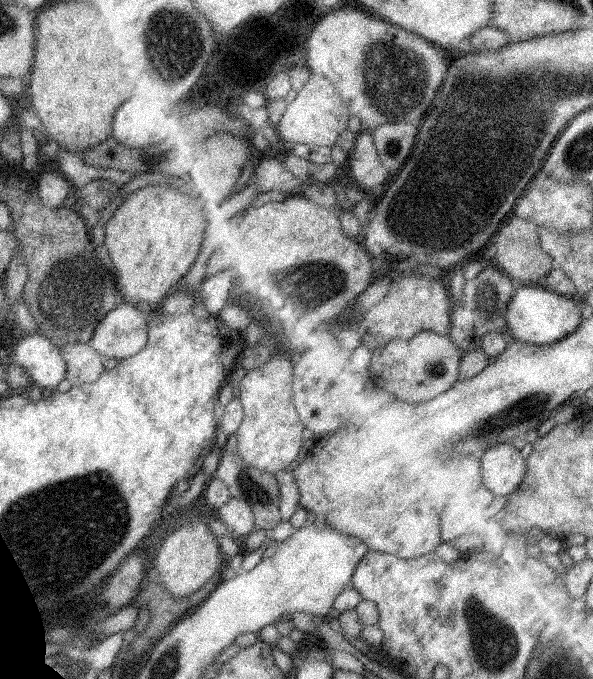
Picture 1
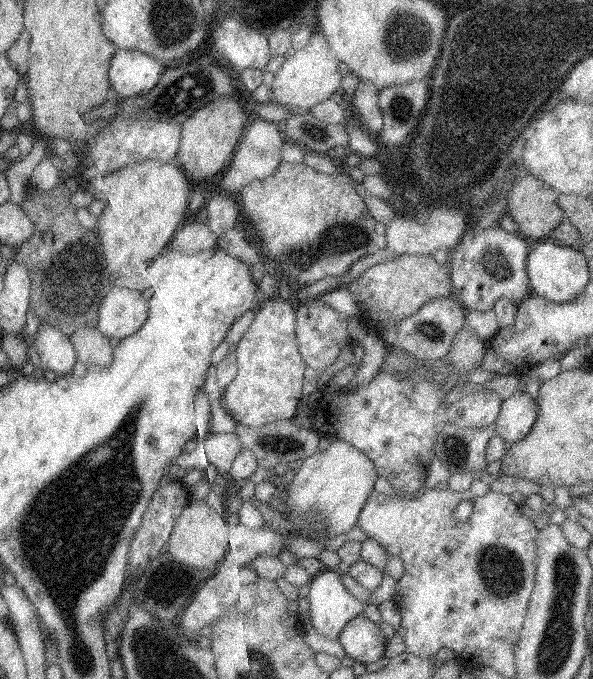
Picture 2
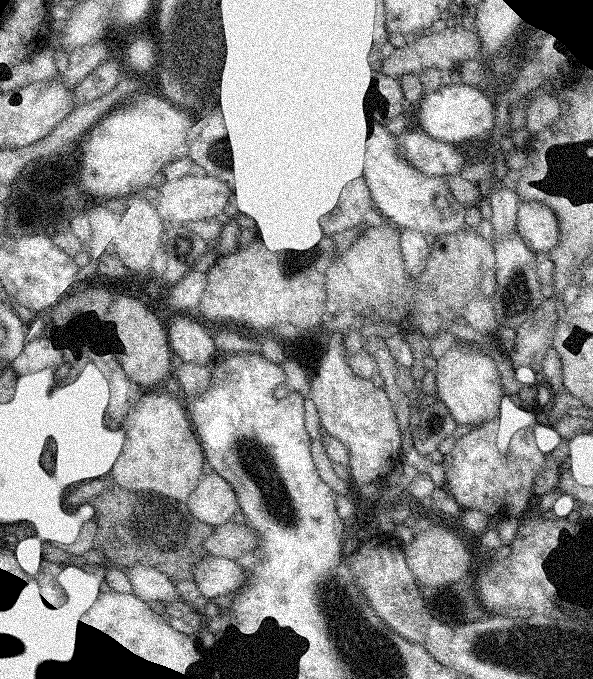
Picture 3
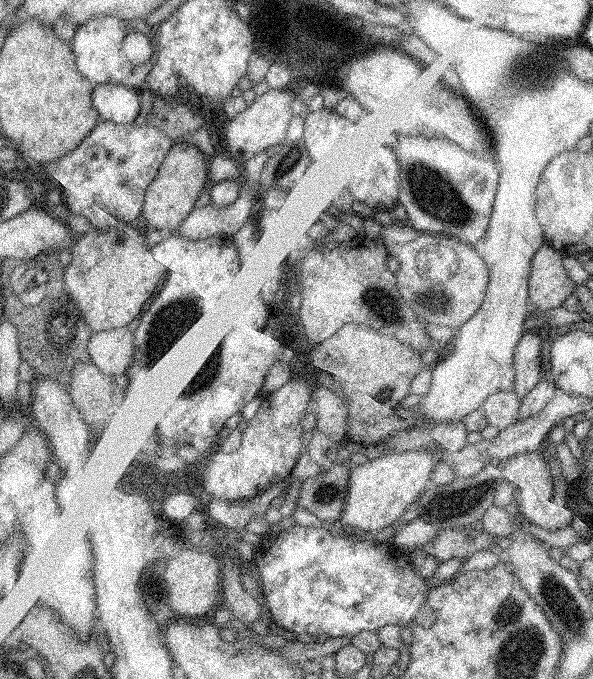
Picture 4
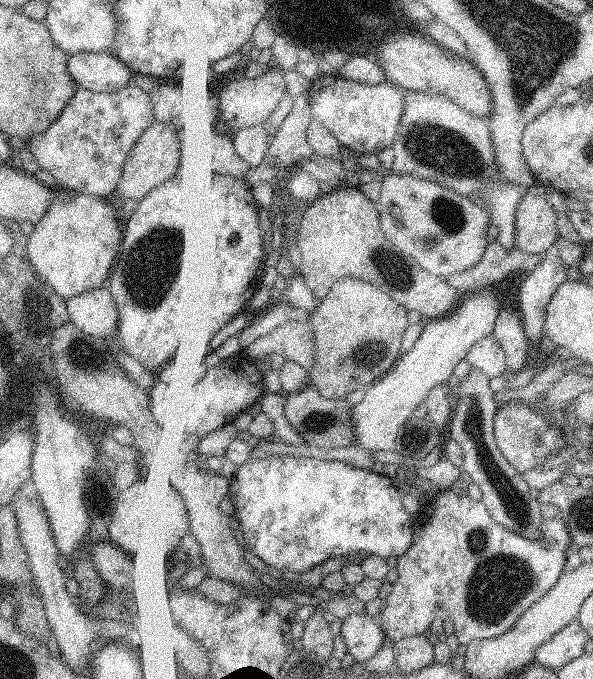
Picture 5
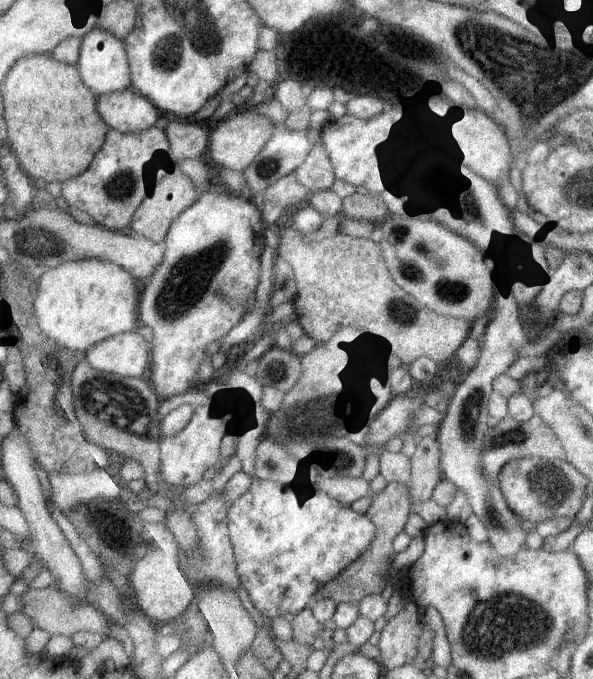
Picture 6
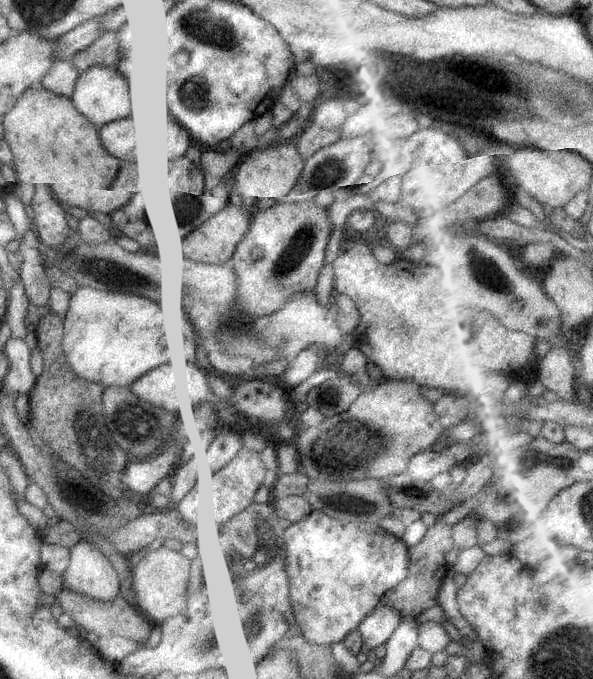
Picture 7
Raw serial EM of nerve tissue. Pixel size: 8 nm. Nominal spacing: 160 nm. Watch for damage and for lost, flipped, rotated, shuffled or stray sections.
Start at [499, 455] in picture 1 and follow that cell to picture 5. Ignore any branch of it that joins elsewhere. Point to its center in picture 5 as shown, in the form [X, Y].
[525, 440]

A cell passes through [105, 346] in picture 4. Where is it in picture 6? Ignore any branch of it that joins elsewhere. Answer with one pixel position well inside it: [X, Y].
[126, 356]

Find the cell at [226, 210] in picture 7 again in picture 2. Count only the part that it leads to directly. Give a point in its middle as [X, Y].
[209, 136]

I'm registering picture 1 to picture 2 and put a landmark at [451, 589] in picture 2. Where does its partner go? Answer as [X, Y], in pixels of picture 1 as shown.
[444, 650]

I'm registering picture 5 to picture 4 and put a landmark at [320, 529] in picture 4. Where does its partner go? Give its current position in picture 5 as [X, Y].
[300, 461]

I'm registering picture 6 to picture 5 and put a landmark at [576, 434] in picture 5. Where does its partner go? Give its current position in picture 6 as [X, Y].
[580, 476]

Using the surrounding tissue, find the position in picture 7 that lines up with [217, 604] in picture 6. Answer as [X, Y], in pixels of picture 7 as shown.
[266, 629]

